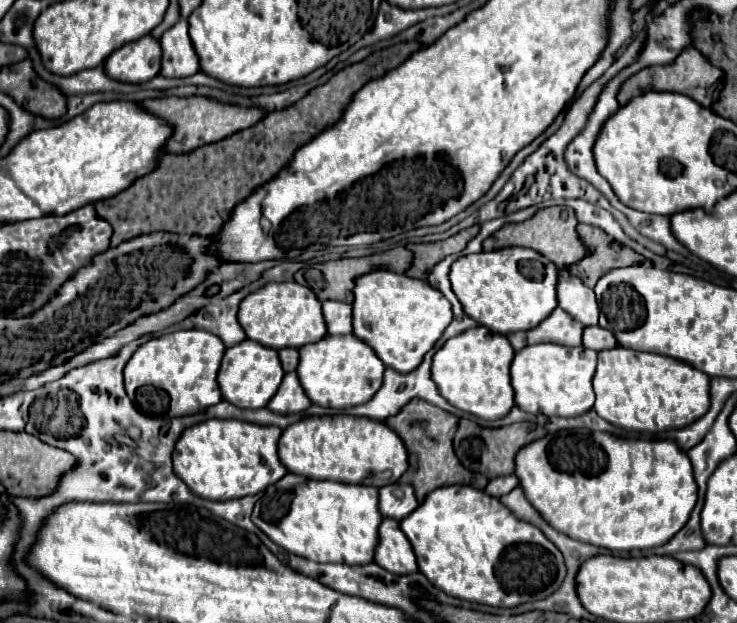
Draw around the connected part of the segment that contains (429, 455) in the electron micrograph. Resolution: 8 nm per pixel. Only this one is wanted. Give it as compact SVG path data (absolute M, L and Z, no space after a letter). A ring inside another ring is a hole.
M412 400L408 402L396 416L388 418L386 424L400 434L408 448L408 472L402 476L402 482L410 482L416 490L416 498L422 502L432 490L440 486L450 486L450 484L470 484L472 482L472 472L466 470L460 460L454 454L452 446L452 434L458 424L458 418L454 414L448 414L436 406L430 406L424 400Z

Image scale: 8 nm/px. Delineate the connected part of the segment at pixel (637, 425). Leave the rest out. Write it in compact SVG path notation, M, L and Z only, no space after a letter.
M616 346L598 352L594 410L606 422L634 432L658 432L696 422L710 408L710 378L674 358Z

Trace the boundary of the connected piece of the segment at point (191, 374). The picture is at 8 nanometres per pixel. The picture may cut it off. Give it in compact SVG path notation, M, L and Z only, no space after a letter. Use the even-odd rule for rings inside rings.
M180 330L144 342L124 368L126 392L134 406L144 412L162 412L168 418L198 414L222 400L216 384L218 366L226 346L204 330Z

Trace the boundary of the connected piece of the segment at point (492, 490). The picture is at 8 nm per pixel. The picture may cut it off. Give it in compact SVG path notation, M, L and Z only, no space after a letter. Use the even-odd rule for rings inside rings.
M514 474L504 476L504 478L494 478L494 480L490 480L488 486L486 486L486 494L498 498L498 496L502 496L502 494L512 492L516 486L518 486L518 478L516 478Z

